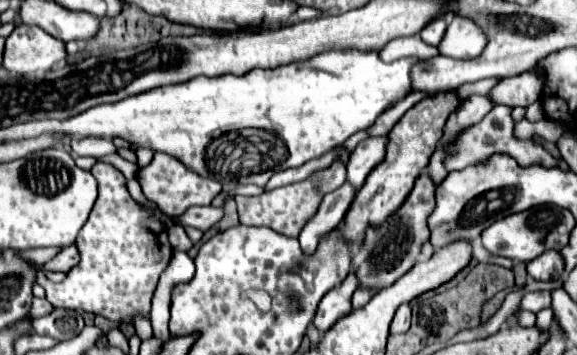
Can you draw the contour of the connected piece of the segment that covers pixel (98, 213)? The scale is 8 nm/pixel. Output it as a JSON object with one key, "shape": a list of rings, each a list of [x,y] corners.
{"shape":[[[97,162],[91,174],[99,184],[99,196],[77,236],[81,260],[67,272],[63,282],[51,282],[43,272],[37,274],[37,282],[45,288],[47,300],[55,308],[81,308],[115,322],[133,322],[137,312],[149,316],[151,296],[173,250],[165,226],[139,208],[127,192],[125,176],[115,166]]]}

